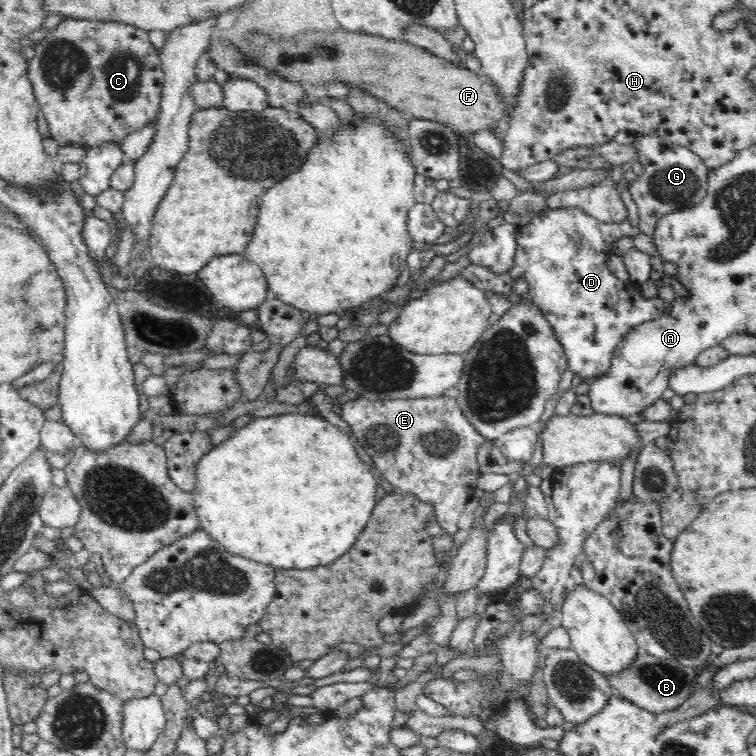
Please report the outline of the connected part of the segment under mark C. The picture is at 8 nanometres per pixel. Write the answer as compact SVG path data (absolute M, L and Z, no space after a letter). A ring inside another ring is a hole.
M66 18L60 22L56 28L34 46L35 56L31 58L28 66L30 71L30 79L34 85L34 94L38 99L38 104L41 112L44 114L51 138L58 142L60 147L66 145L78 145L90 150L94 146L102 144L102 141L124 141L132 132L136 132L144 128L152 119L156 119L159 114L162 98L162 90L164 88L165 74L162 68L162 61L159 53L150 39L148 39L147 32L140 30L134 26L128 26L124 23L95 21L84 19L70 19Z

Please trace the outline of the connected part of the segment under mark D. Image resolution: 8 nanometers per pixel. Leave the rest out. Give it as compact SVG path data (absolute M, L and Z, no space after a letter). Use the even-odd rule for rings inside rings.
M629 190L622 191L620 195L622 201L626 202L629 211L629 216L625 222L604 223L585 214L578 208L551 210L547 207L540 213L536 213L528 224L517 227L517 249L512 268L508 272L490 272L483 266L472 263L462 269L462 279L471 283L478 290L500 294L510 304L527 302L527 304L535 306L543 315L543 318L549 322L551 330L554 331L555 338L558 339L563 348L563 355L567 358L570 372L574 372L576 376L581 376L583 379L595 380L604 377L604 374L610 370L614 350L618 348L618 344L622 342L626 334L629 334L634 327L651 322L664 315L663 300L658 297L644 298L641 288L635 292L629 283L620 281L606 266L607 256L613 253L612 243L615 240L625 236L634 237L640 233L638 206ZM518 280L524 280L526 286L528 286L524 294L518 294L514 290Z

